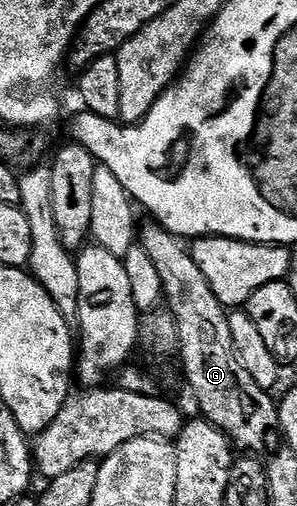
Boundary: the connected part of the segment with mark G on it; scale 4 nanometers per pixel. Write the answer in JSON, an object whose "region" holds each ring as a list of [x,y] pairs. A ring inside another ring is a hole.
{"region":[[[152,226],[140,228],[139,243],[151,253],[159,281],[163,281],[163,299],[179,329],[179,360],[185,366],[189,387],[201,406],[200,414],[224,431],[238,452],[261,453],[257,451],[264,449],[269,434],[278,430],[278,404],[270,392],[251,381],[251,373],[247,373],[237,359],[231,341],[229,311],[219,297],[215,297],[207,277],[203,277],[203,269],[195,265],[186,240],[171,234],[166,227]]]}

